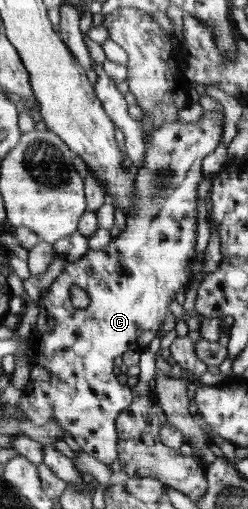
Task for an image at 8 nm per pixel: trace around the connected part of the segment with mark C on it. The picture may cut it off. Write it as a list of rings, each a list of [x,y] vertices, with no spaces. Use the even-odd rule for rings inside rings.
[[[204,110],[198,123],[168,123],[152,131],[143,162],[134,173],[133,206],[127,215],[125,229],[104,249],[88,251],[78,261],[65,264],[64,271],[37,302],[38,321],[26,346],[31,371],[28,384],[22,389],[17,411],[28,415],[28,419],[36,425],[56,422],[63,431],[70,433],[82,450],[108,466],[120,455],[117,419],[132,403],[132,393],[118,379],[110,377],[110,369],[114,367],[114,359],[128,349],[148,349],[148,345],[152,345],[152,339],[166,319],[170,301],[178,293],[185,293],[190,281],[188,265],[196,249],[202,159],[222,141],[222,117],[224,115],[218,110]],[[73,285],[89,294],[90,303],[83,311],[72,302]]]

